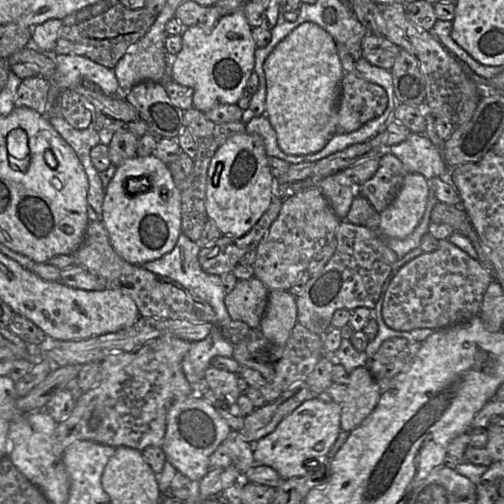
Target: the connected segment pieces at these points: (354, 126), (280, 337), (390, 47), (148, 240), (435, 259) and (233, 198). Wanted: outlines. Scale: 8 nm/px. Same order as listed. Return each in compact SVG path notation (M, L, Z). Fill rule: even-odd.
M336 43L336 49L343 76L335 134L343 134L355 131L366 122L379 117L387 107L388 97L380 85L362 77L344 44Z
M269 291L268 303L259 329L276 345L284 345L297 323L296 297L289 291Z
M367 33L361 42L362 57L372 65L390 70L401 48L383 35Z
M153 154L146 157L135 156L118 165L105 192L101 221L113 249L127 263L141 266L169 253L182 232L181 193L168 166ZM143 177L148 179L149 189L129 195L128 180Z
M447 239L434 252L422 253L406 263L388 285L382 304L384 323L395 331L419 328L438 330L479 315L483 295L493 276Z
M247 132L229 137L216 151L207 171L205 208L208 220L217 226L222 236L239 238L258 222L275 196L275 183L267 160L264 142L257 134Z

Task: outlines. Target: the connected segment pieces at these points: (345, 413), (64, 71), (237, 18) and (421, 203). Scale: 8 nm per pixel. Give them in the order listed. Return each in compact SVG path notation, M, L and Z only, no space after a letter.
M366 366L350 373L347 389L347 396L341 404L340 426L342 431L350 433L372 413L382 392Z
M51 54L56 71L50 81L59 89L74 90L83 79L97 84L106 95L114 95L119 88L113 69L98 64L85 56L76 54Z
M243 12L220 16L212 29L184 27L182 48L171 57L171 79L192 89L192 107L205 112L219 104L237 104L254 69L256 44Z
M407 173L392 203L379 213L378 232L383 238L404 239L421 221L428 200L429 181L421 174Z

